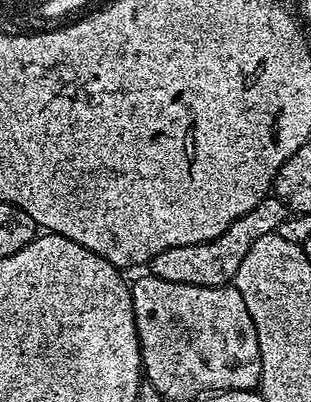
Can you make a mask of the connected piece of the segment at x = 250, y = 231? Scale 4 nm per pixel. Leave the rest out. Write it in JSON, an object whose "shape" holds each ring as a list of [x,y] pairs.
{"shape":[[[267,195],[260,200],[255,209],[233,221],[216,238],[186,246],[167,247],[166,250],[159,251],[149,260],[149,272],[159,279],[178,284],[225,286],[235,278],[241,267],[242,258],[249,252],[250,245],[260,236],[273,234],[289,213],[288,207],[279,198]]]}

